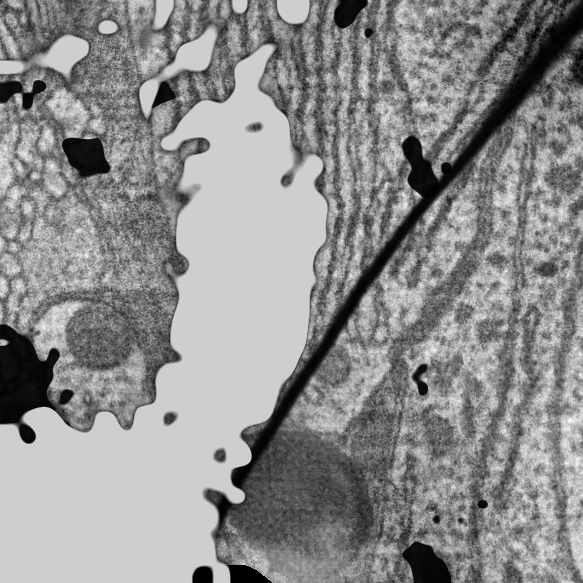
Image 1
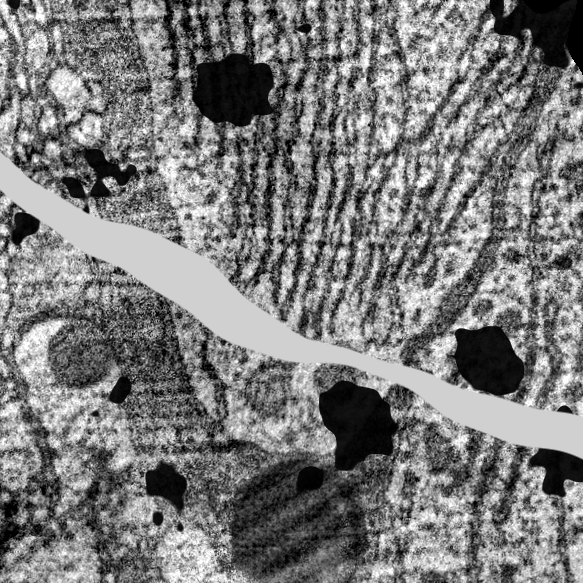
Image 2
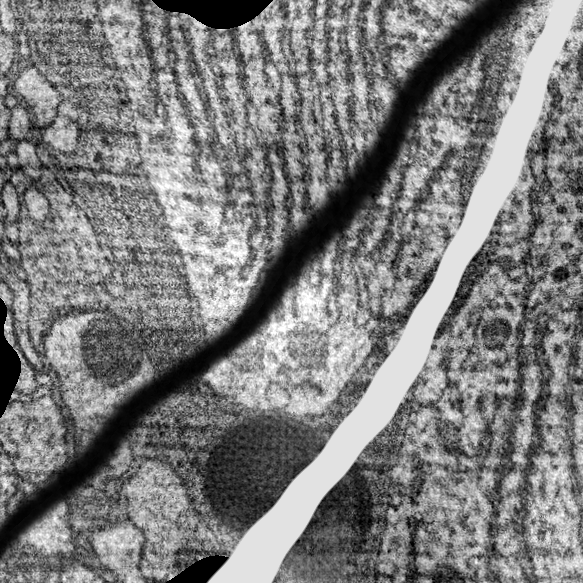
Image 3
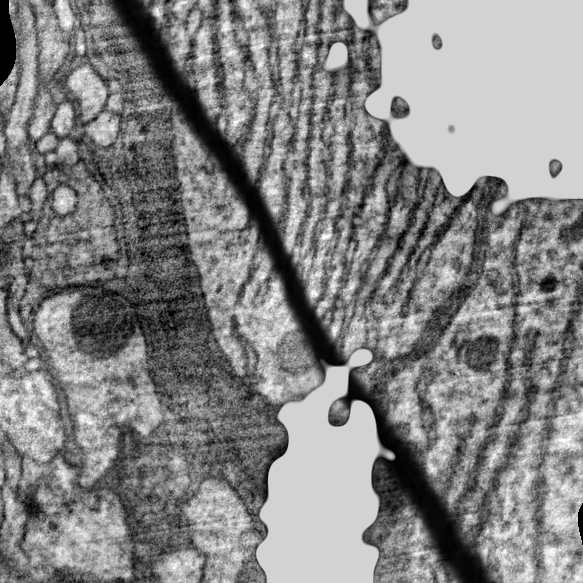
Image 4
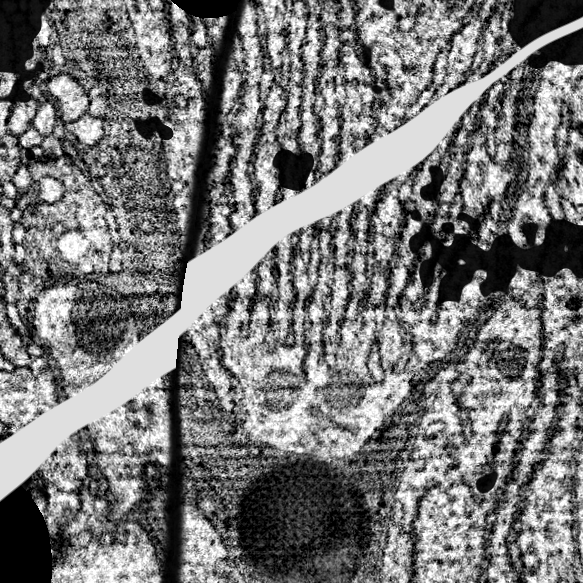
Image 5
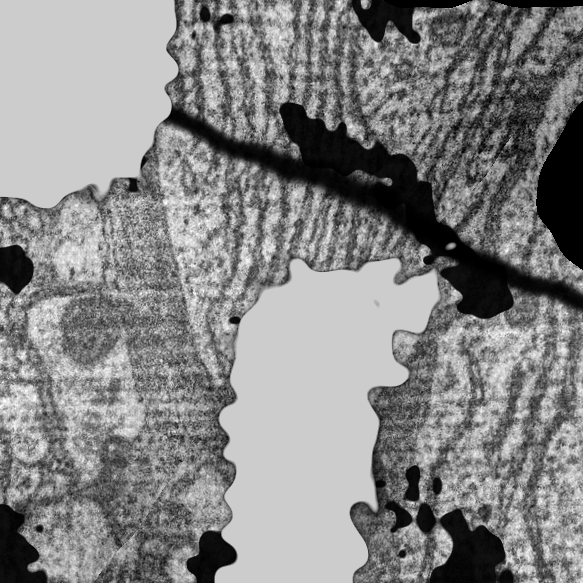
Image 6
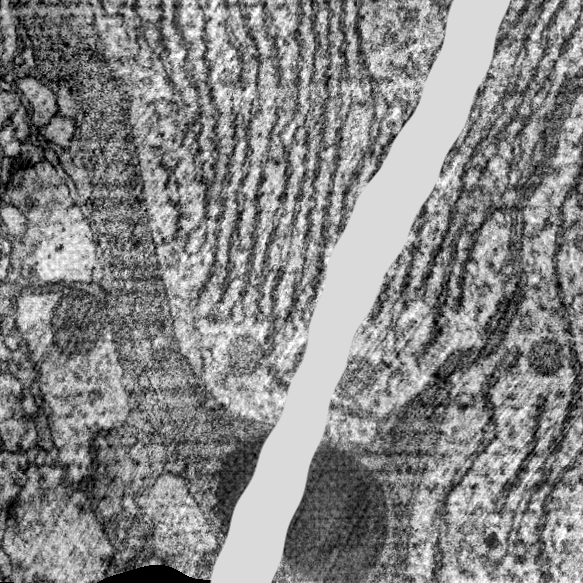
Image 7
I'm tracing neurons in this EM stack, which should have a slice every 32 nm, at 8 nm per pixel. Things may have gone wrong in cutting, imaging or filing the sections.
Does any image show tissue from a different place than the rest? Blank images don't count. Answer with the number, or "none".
none

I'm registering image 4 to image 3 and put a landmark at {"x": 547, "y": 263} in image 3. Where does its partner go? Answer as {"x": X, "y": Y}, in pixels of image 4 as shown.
{"x": 533, "y": 272}

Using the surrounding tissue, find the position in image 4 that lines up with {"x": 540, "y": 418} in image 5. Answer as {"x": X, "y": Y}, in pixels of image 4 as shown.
{"x": 510, "y": 417}

